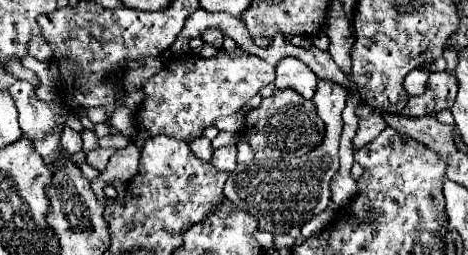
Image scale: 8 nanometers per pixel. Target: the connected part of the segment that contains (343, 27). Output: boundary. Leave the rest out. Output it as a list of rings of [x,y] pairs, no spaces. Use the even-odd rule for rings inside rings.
[[[347,17],[329,19],[327,21],[327,37],[329,37],[329,53],[337,61],[337,65],[349,73],[351,69],[351,45],[355,41],[353,25]]]

